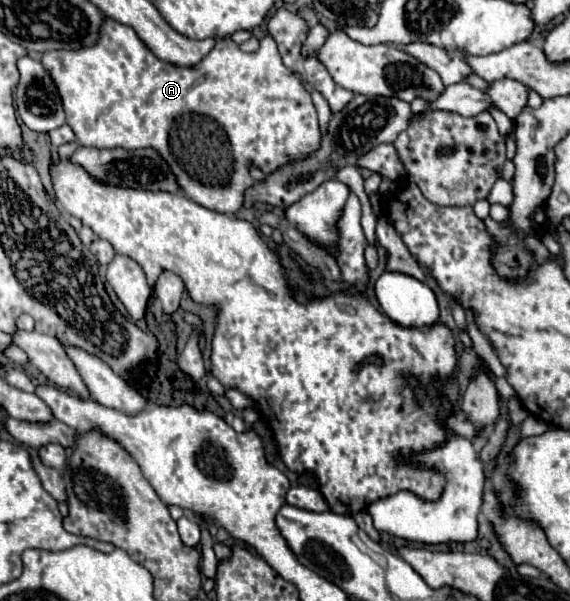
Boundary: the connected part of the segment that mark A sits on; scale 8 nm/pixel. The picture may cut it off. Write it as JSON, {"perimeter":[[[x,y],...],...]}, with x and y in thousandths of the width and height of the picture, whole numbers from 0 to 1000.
{"perimeter":[[[186,28],[179,62],[165,82],[77,88],[74,108],[88,115],[88,125],[102,141],[116,205],[126,211],[144,245],[267,245],[295,271],[323,324],[382,354],[414,358],[425,348],[432,318],[446,311],[446,298],[439,295],[442,275],[474,291],[505,271],[551,258],[561,248],[565,225],[554,211],[558,191],[544,151],[509,115],[502,115],[484,68],[474,58],[456,68],[456,82],[446,88],[421,85],[407,65],[379,65],[375,82],[351,108],[323,115],[281,101],[253,78],[235,48]]]}

